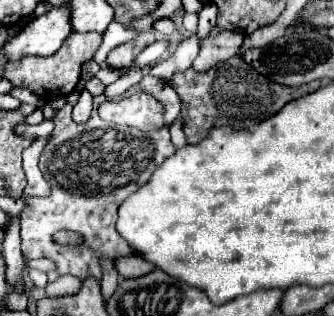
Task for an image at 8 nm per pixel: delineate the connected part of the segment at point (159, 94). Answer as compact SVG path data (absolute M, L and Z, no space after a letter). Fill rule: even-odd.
M143 76L143 80L131 87L122 97L133 95L135 90L155 96L155 100L163 106L165 126L159 128L157 132L141 132L137 128L127 128L127 126L111 126L109 128L109 124L105 120L101 120L99 114L97 114L99 104L107 100L104 94L95 98L95 108L93 108L93 114L91 114L87 124L75 124L71 120L71 104L65 104L57 112L57 116L53 118L53 122L55 122L55 130L51 132L53 138L45 146L45 150L41 154L41 160L39 160L39 168L41 168L45 180L51 184L51 194L43 196L43 198L35 198L35 196L25 198L27 208L23 210L23 216L21 216L21 240L23 240L21 248L23 248L23 256L27 256L27 258L43 258L43 256L47 256L47 258L57 262L57 272L59 274L71 274L71 276L77 276L81 280L85 276L93 276L93 278L97 278L101 282L101 276L103 276L101 260L103 258L117 260L121 256L133 254L133 248L129 248L129 242L125 238L121 238L121 234L117 234L117 230L115 230L117 208L121 206L121 202L125 198L129 198L129 194L133 194L139 186L143 186L151 178L151 174L155 172L155 168L159 164L163 164L169 156L173 156L175 146L173 146L171 136L169 136L169 124L177 118L177 114L181 110L181 98L173 90L173 86L169 82L165 82L165 80L159 80L159 78L153 78L153 76ZM57 230L79 232L79 234L83 234L85 242L79 248L57 246L51 240L51 234L55 234Z

